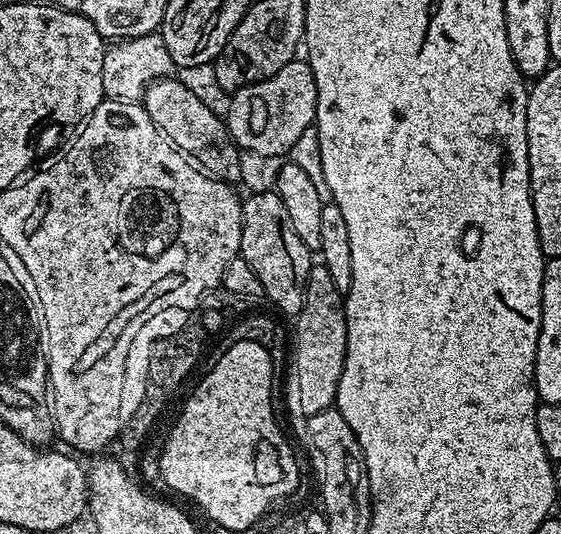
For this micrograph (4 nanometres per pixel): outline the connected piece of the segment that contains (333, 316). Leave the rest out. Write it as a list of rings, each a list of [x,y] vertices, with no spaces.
[[[314,264],[309,269],[305,285],[305,307],[296,315],[297,339],[291,342],[291,374],[297,389],[297,406],[302,415],[330,409],[336,403],[339,376],[343,376],[345,349],[347,348],[347,324],[345,300],[331,280],[324,264]]]

